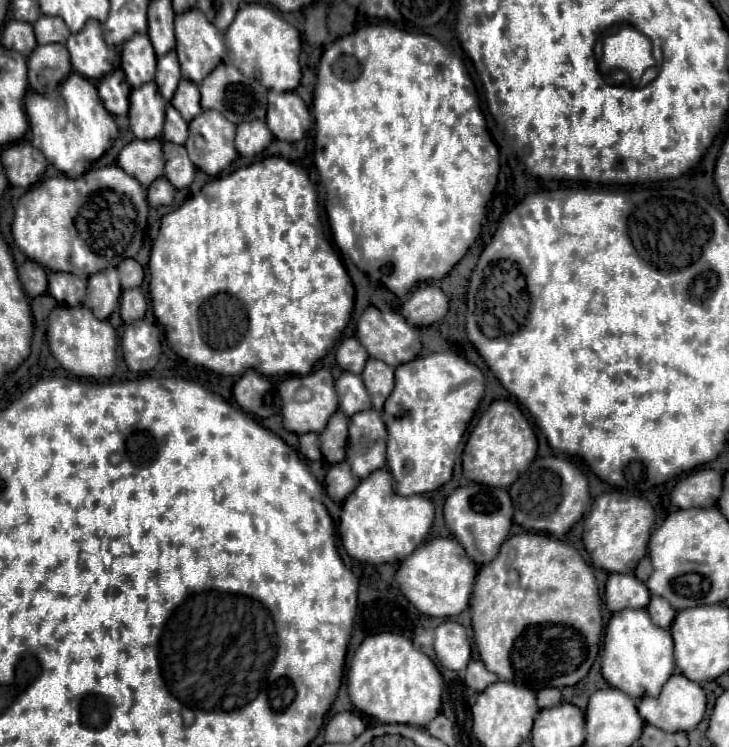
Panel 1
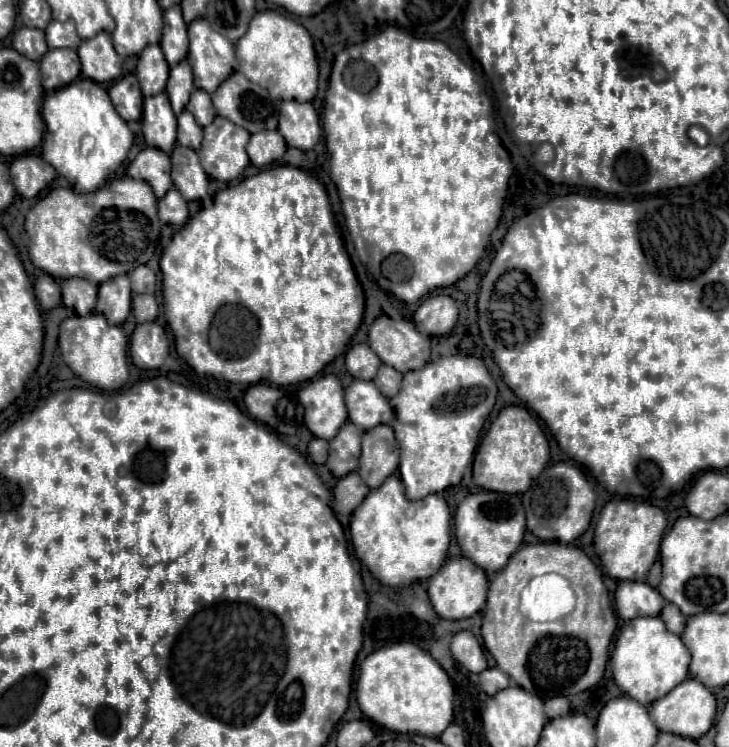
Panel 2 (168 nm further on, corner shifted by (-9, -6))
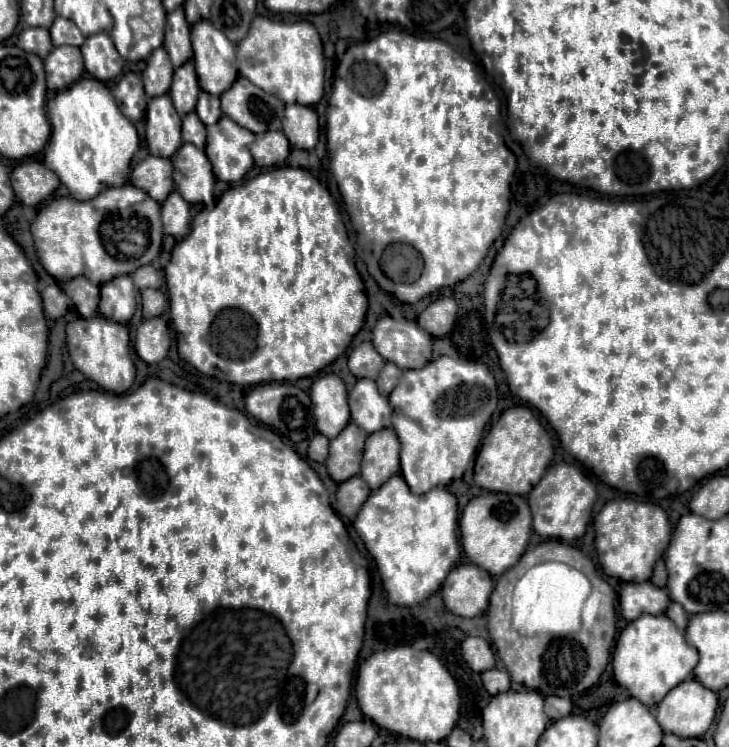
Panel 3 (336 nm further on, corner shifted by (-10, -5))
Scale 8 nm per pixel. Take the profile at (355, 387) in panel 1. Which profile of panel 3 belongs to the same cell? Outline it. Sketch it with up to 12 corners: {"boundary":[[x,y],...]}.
{"boundary":[[358,380],[352,422],[372,434],[390,426],[392,408],[374,380]]}

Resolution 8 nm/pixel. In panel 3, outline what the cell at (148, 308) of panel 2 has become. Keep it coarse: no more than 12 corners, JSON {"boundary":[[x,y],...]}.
{"boundary":[[142,290],[144,318],[160,316],[166,296],[160,290]]}

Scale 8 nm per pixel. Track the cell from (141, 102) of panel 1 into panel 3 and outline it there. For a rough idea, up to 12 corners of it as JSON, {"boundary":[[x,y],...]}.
{"boundary":[[168,94],[150,98],[146,142],[170,158],[182,146],[182,120]]}

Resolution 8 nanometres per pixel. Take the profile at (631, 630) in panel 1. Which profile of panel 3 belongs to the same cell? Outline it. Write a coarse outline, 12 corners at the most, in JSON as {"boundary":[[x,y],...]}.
{"boundary":[[666,614],[620,632],[616,682],[648,708],[692,674],[698,650]]}

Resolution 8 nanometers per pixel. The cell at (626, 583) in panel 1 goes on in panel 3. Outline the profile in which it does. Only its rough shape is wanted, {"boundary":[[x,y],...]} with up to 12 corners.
{"boundary":[[628,582],[620,592],[620,614],[664,614],[668,590],[652,582]]}

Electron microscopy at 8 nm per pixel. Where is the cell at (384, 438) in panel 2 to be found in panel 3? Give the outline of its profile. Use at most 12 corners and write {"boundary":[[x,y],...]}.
{"boundary":[[392,428],[366,440],[360,476],[378,490],[400,474]]}

